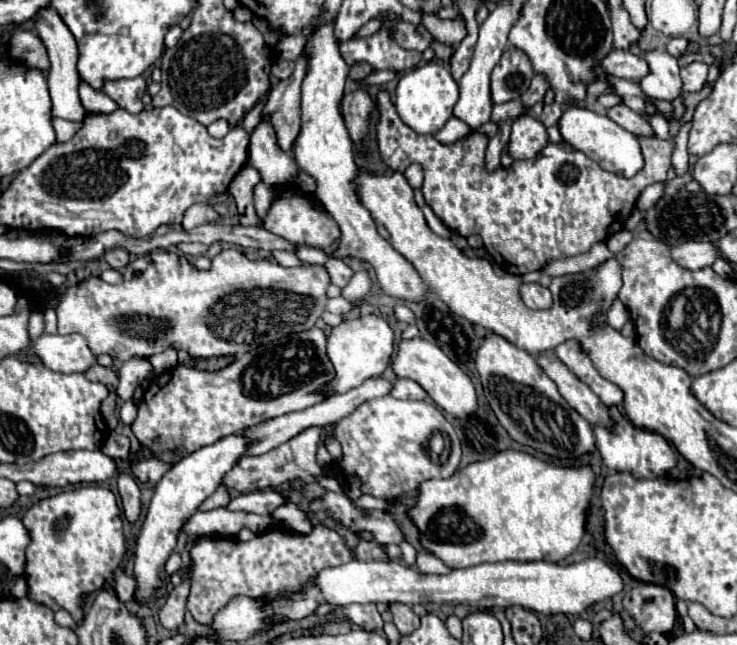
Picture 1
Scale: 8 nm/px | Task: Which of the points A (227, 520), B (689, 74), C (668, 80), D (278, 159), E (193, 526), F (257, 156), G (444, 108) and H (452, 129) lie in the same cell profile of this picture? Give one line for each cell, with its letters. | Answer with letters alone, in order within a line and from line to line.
A E
B
C
D F
G
H

